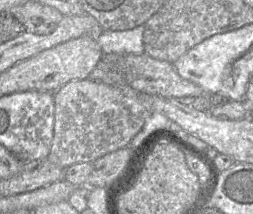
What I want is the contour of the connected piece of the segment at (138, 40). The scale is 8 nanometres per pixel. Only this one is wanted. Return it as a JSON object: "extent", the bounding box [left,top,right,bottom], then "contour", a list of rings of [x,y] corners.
{"extent":[88,24,145,54],"contour":[[[144,24],[133,29],[123,31],[106,30],[100,27],[99,30],[94,34],[88,35],[95,37],[103,54],[143,53],[145,51],[143,43],[144,29]]]}

